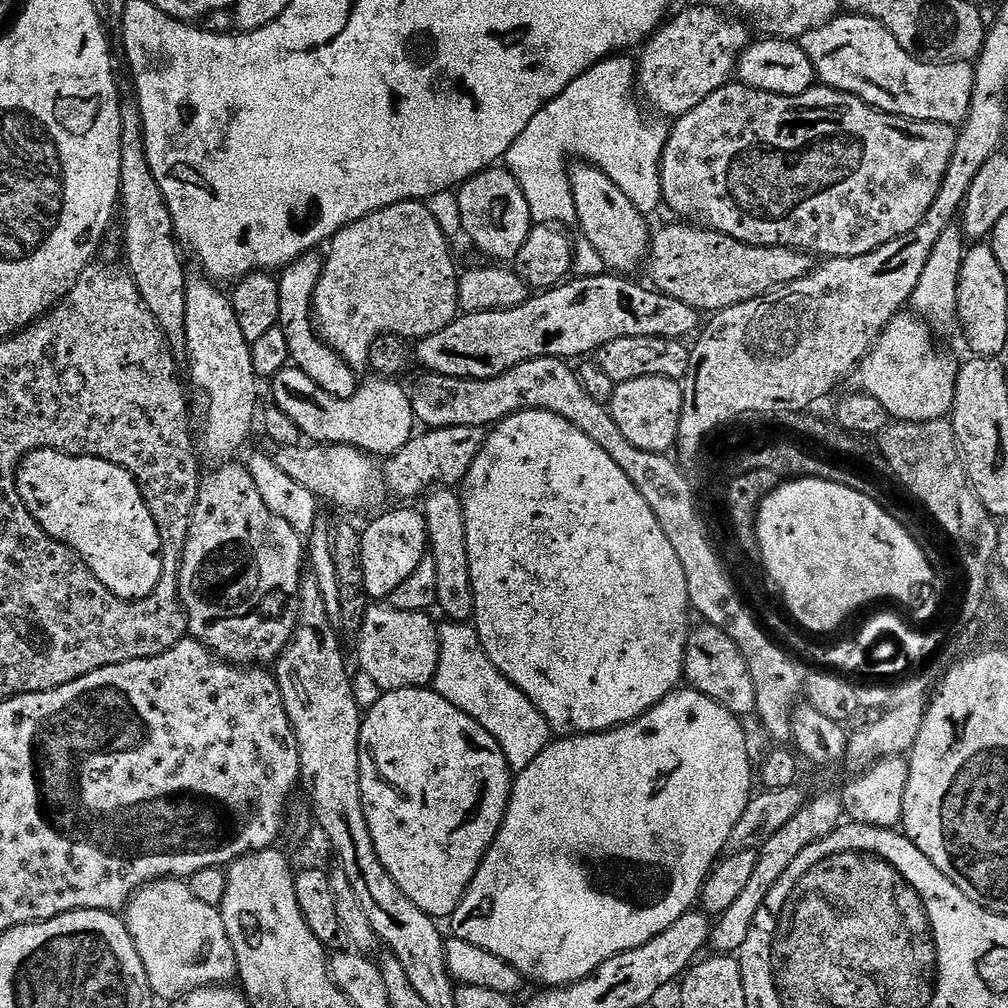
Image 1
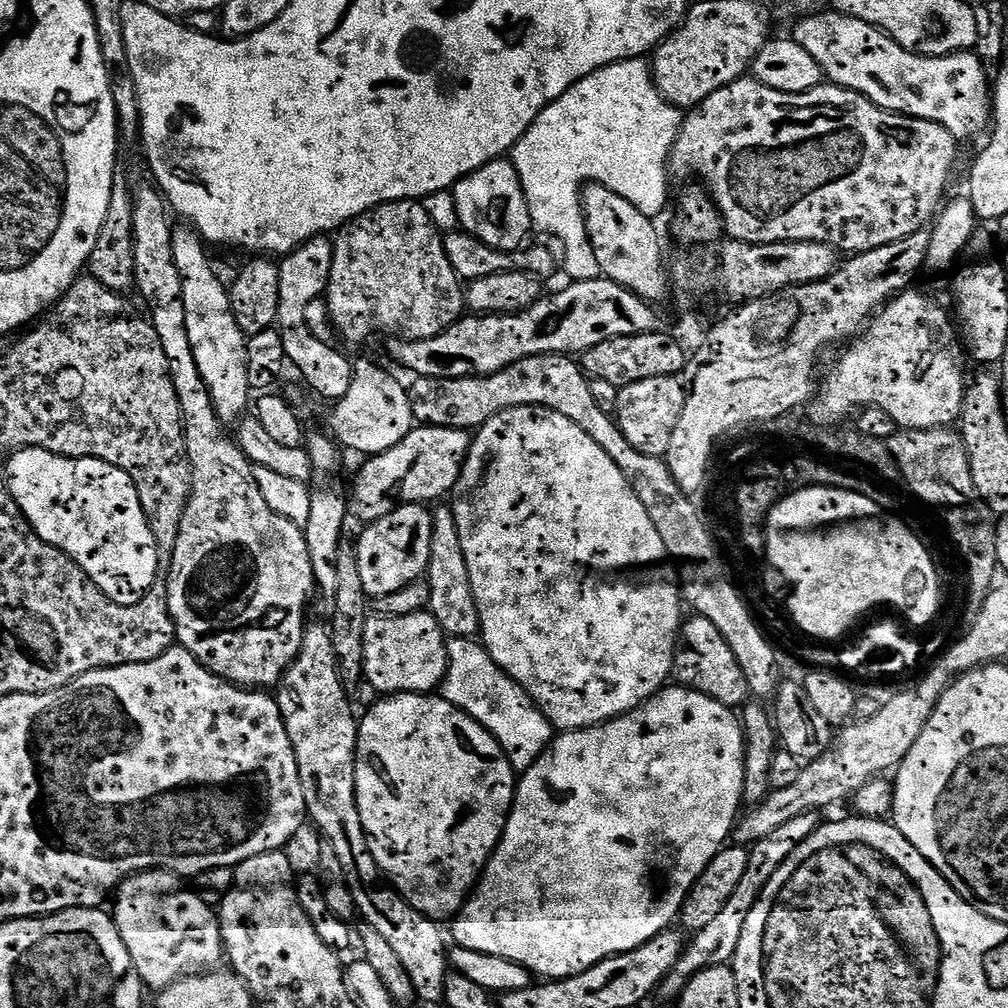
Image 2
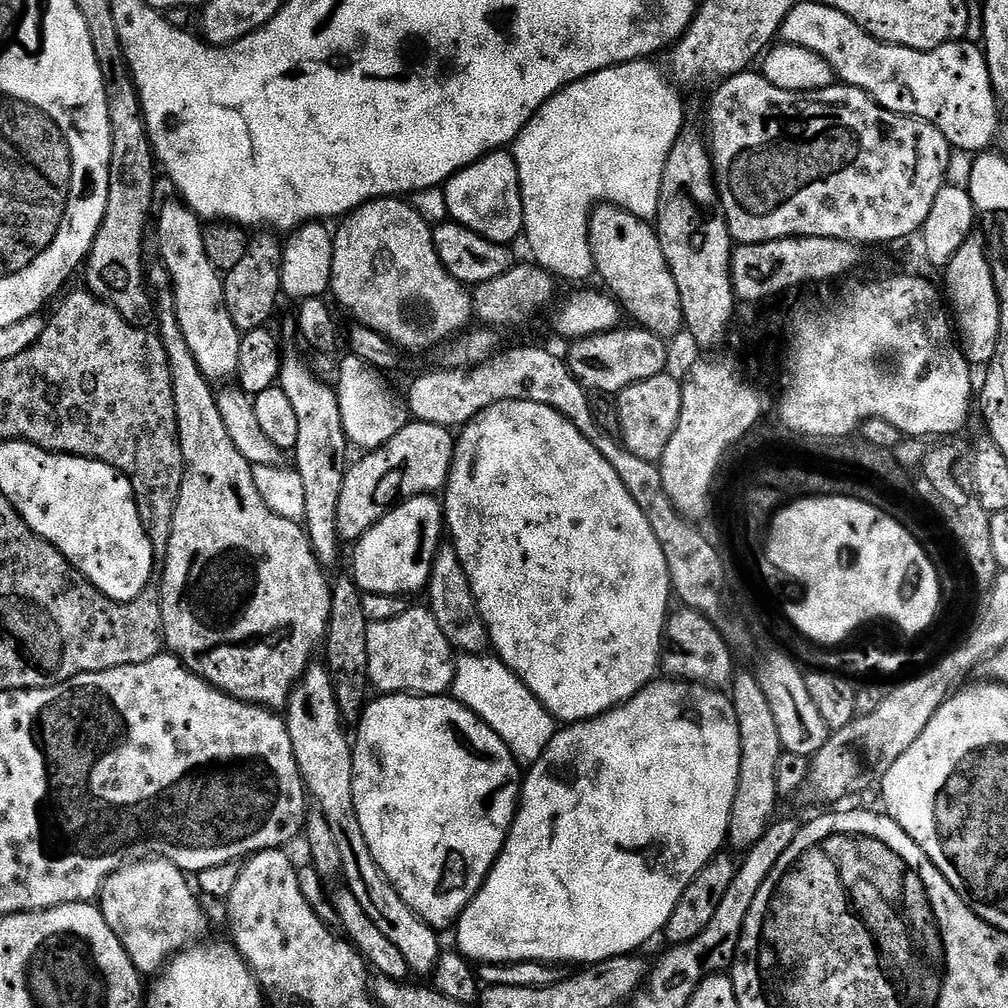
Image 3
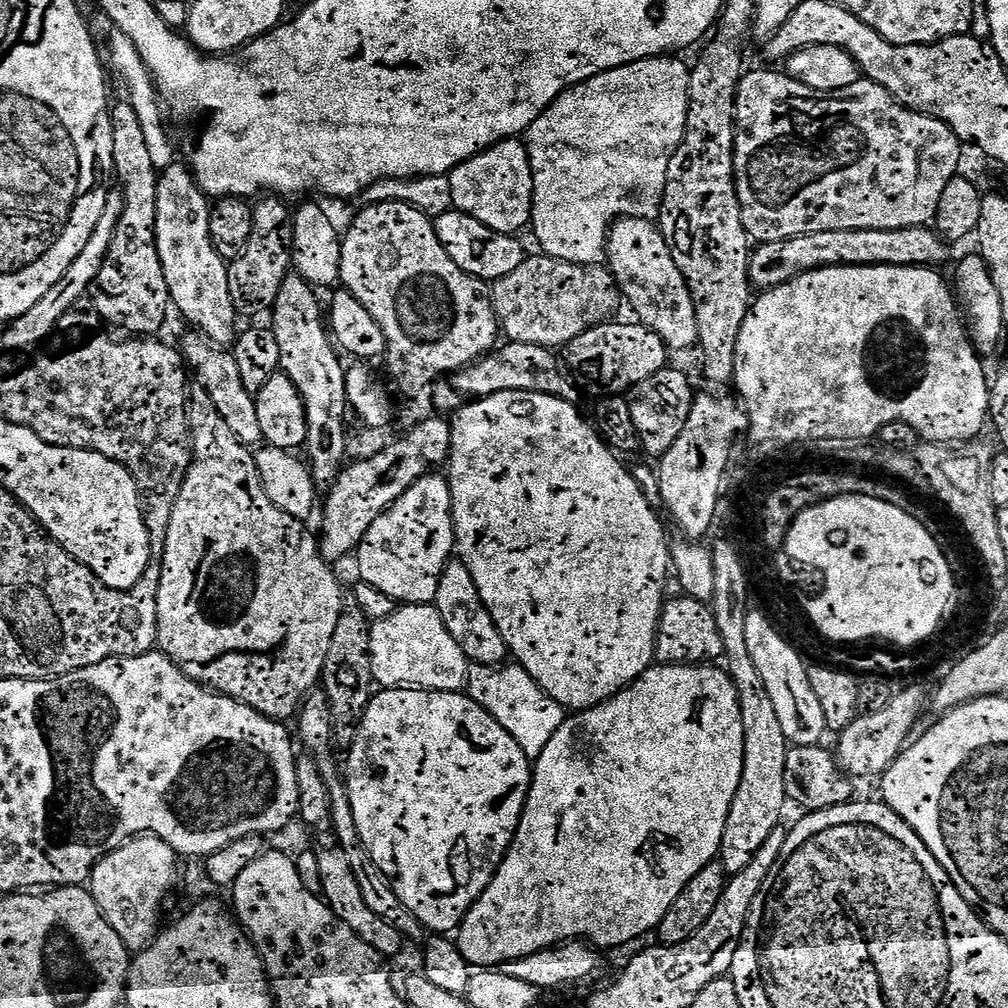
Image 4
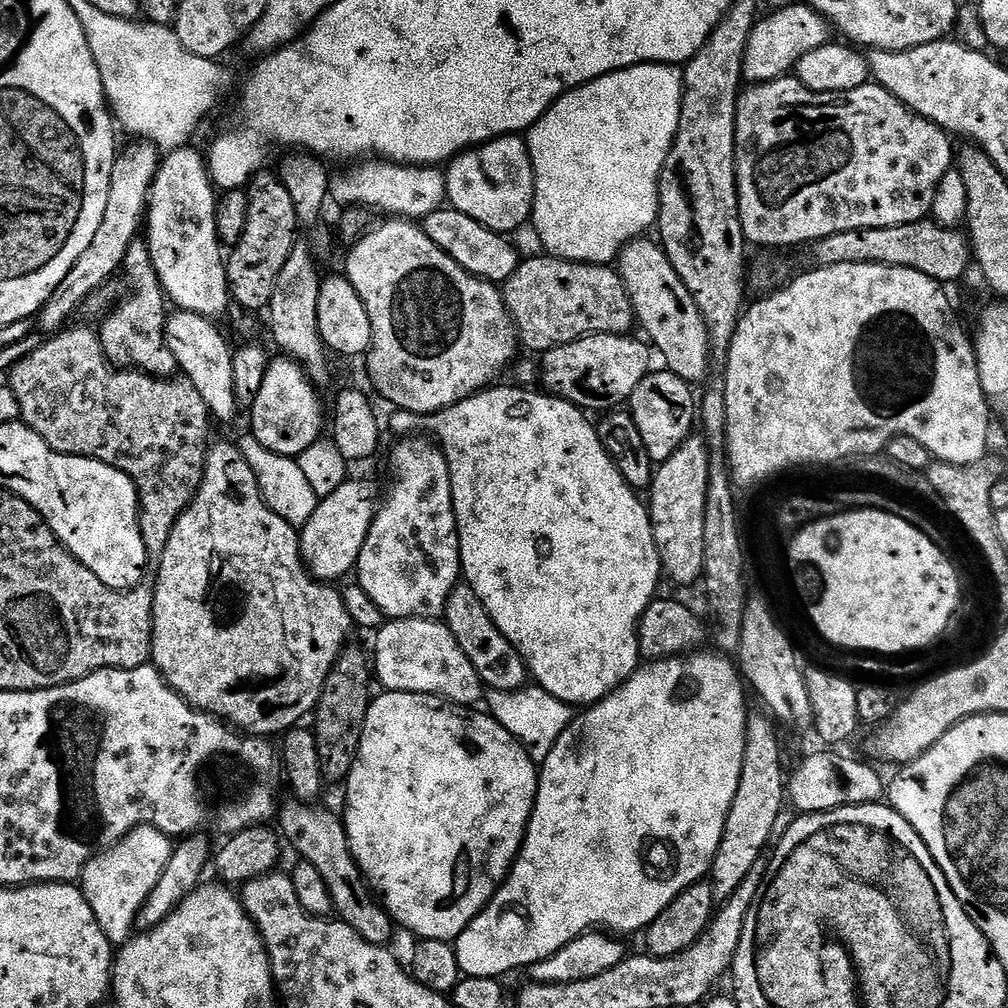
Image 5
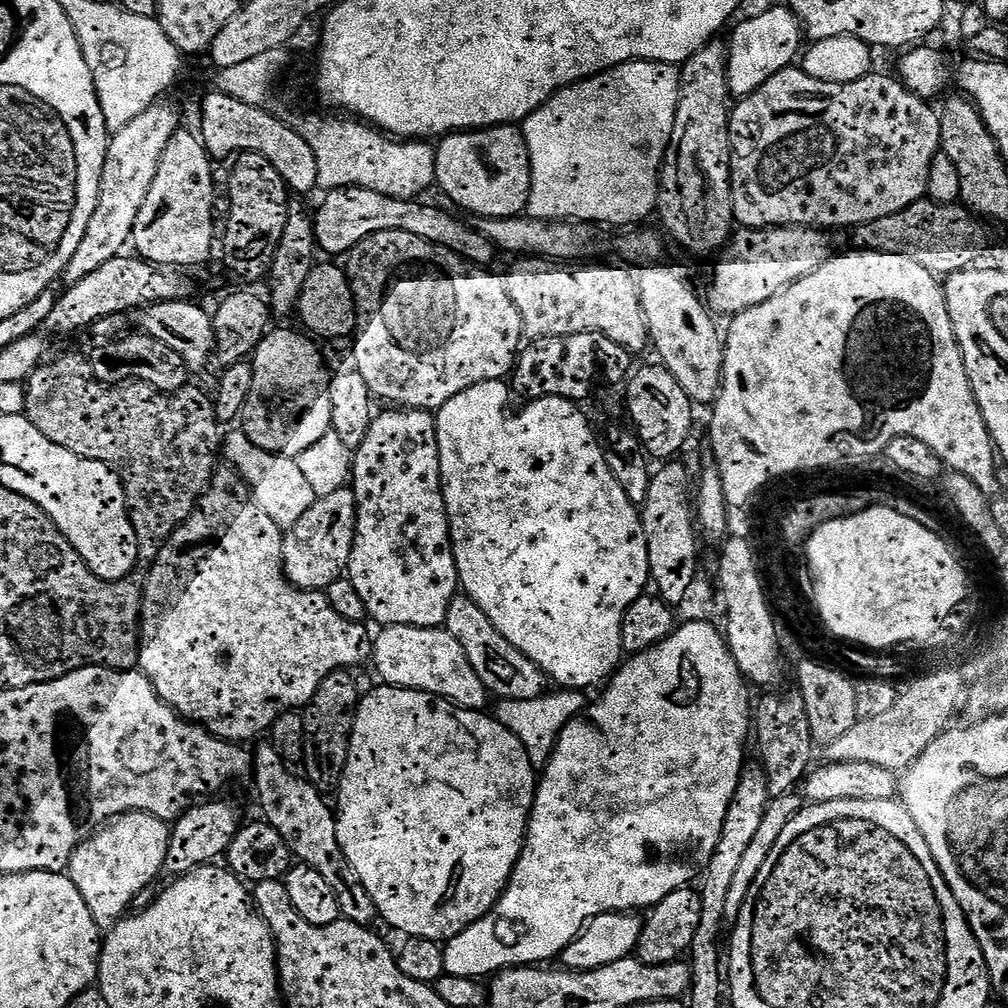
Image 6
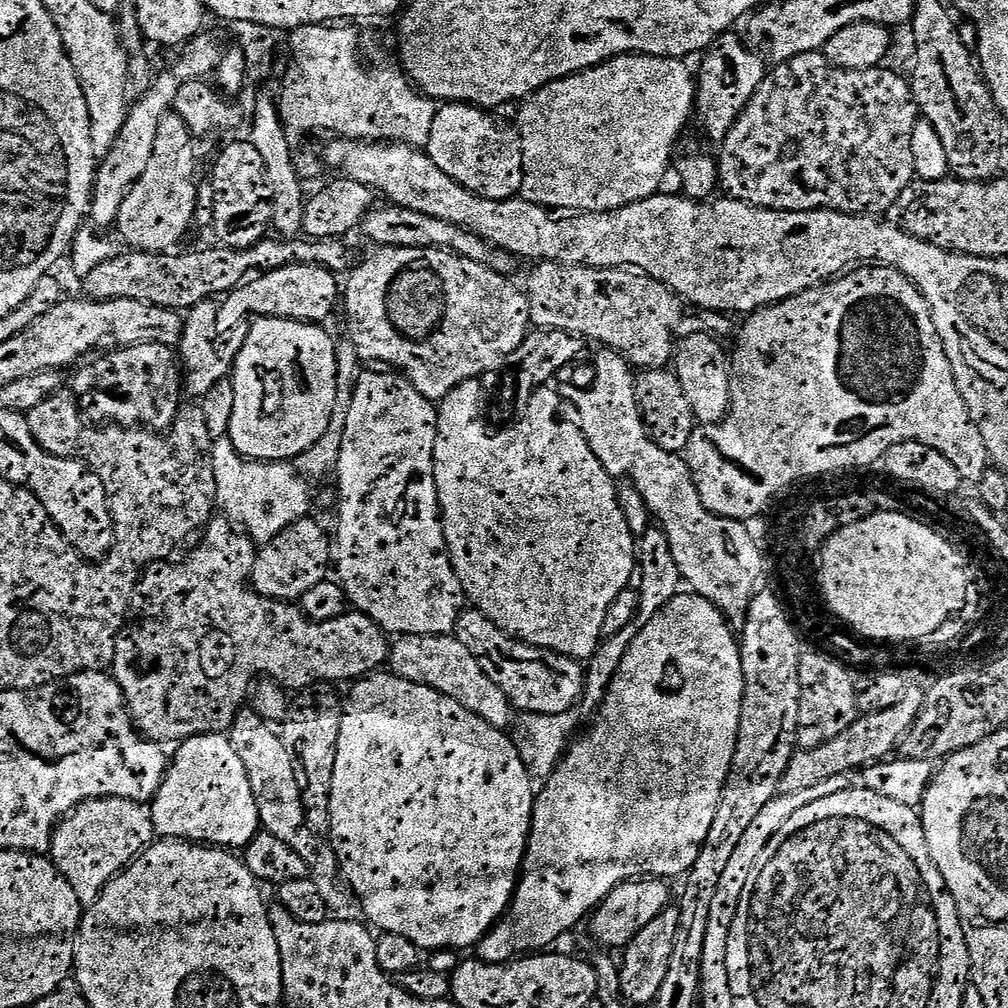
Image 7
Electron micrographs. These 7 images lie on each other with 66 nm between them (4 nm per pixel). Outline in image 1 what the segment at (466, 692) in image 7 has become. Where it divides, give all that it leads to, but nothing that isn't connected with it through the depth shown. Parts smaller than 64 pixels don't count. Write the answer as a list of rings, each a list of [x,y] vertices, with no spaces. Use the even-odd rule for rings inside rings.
[[[389,606],[369,607],[358,633],[359,671],[370,674],[384,692],[431,685],[438,670],[440,634],[430,617],[428,612],[406,613]]]

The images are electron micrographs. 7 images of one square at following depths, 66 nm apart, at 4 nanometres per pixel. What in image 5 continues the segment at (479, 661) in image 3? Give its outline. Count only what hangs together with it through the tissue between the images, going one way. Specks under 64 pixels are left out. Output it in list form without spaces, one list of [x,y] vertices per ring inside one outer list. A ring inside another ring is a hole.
[[[525,686],[514,692],[492,690],[487,693],[486,704],[487,700],[486,708],[490,715],[502,726],[506,726],[506,730],[514,734],[517,742],[537,762],[543,762],[550,754],[550,750],[554,750],[554,742],[558,742],[560,735],[574,719],[573,709],[569,705],[563,704],[561,700],[554,698],[545,688],[539,686]]]

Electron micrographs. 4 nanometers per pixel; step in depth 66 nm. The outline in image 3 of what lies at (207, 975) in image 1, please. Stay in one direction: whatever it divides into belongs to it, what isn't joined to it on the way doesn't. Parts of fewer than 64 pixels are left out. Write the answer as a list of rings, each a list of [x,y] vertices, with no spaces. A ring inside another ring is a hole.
[[[149,858],[125,864],[100,889],[100,913],[114,934],[118,934],[134,966],[142,974],[159,973],[176,953],[203,937],[200,935],[204,932],[204,912],[188,880],[174,862]]]

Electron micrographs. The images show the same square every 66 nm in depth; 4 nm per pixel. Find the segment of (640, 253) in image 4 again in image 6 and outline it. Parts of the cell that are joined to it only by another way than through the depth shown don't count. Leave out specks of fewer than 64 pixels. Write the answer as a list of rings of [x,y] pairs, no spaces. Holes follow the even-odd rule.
[[[656,262],[644,266],[636,276],[644,302],[644,317],[648,323],[648,335],[651,343],[656,344],[659,363],[678,378],[678,386],[686,390],[693,405],[711,405],[720,393],[720,379],[724,376],[724,341],[722,332],[716,329],[712,321],[713,313],[706,307],[705,301],[696,297],[696,292],[682,280],[672,268],[663,268]]]

